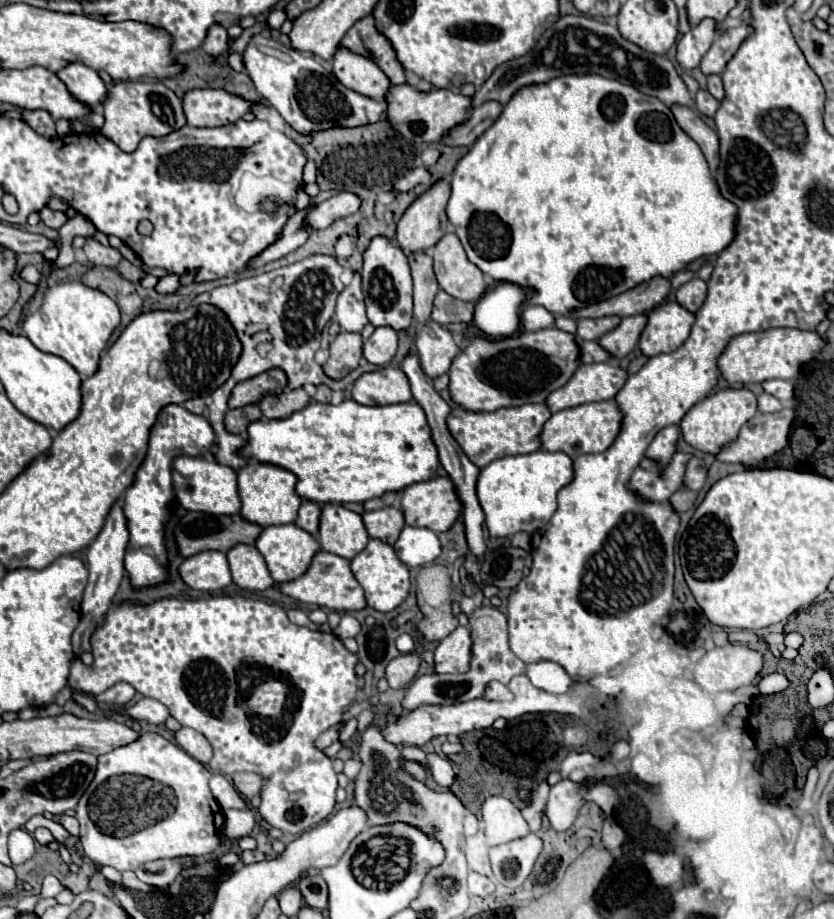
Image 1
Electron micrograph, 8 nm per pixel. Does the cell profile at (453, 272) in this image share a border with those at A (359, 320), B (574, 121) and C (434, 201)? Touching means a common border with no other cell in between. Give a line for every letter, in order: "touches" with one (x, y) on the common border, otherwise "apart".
A: apart
B: touches (467, 255)
C: touches (437, 241)

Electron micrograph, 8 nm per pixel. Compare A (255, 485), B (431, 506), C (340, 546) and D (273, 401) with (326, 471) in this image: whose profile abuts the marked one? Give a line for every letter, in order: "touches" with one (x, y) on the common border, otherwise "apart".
A: touches (284, 469)
B: touches (416, 482)
C: touches (331, 502)
D: touches (287, 415)

